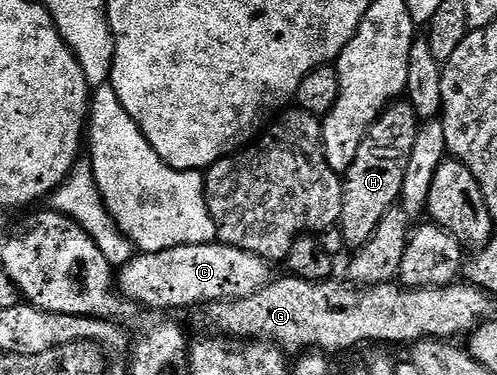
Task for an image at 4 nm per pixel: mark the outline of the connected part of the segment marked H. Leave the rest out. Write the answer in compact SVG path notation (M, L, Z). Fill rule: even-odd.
M408 101L390 103L367 129L365 139L355 153L355 161L351 161L349 168L343 172L339 226L346 248L363 246L371 233L375 233L385 212L400 200L407 161L418 130L418 112Z

